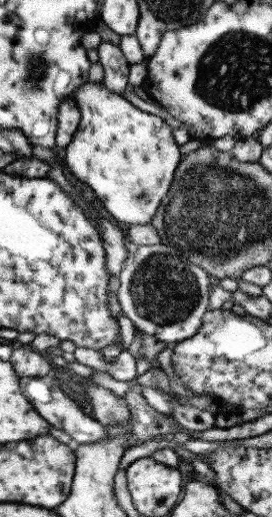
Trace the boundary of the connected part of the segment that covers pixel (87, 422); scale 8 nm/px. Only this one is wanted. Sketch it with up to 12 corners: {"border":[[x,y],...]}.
{"border":[[21,378],[21,392],[78,445],[105,440],[105,427],[47,378]]}

